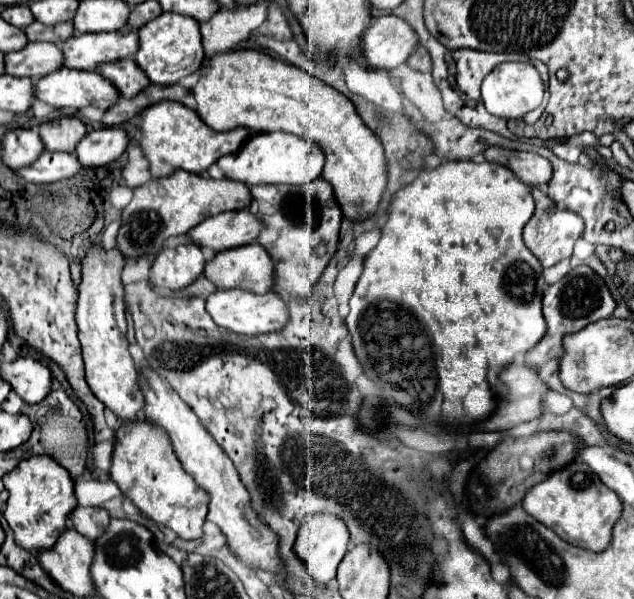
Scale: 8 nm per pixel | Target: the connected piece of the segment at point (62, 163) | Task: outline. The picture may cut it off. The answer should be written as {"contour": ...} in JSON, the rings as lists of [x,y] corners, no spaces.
{"contour":[[[45,150],[37,162],[27,168],[17,170],[17,174],[33,184],[49,184],[75,176],[83,166],[75,154],[69,152],[49,152]]]}

